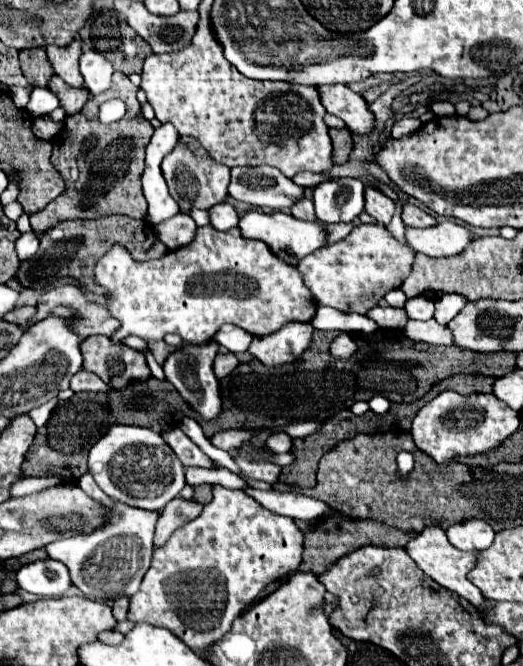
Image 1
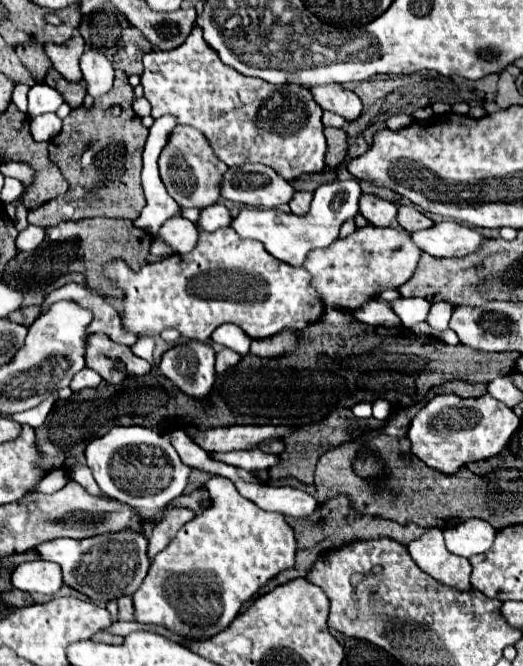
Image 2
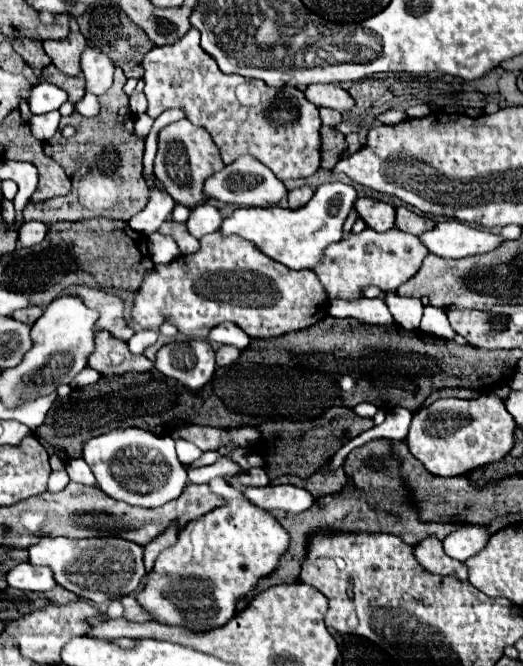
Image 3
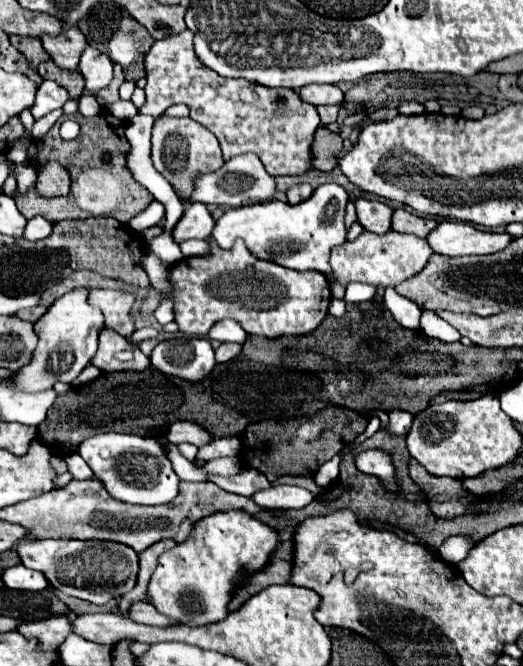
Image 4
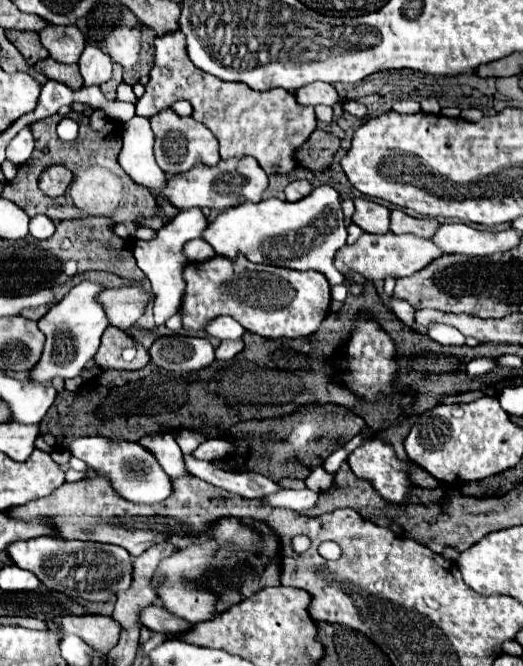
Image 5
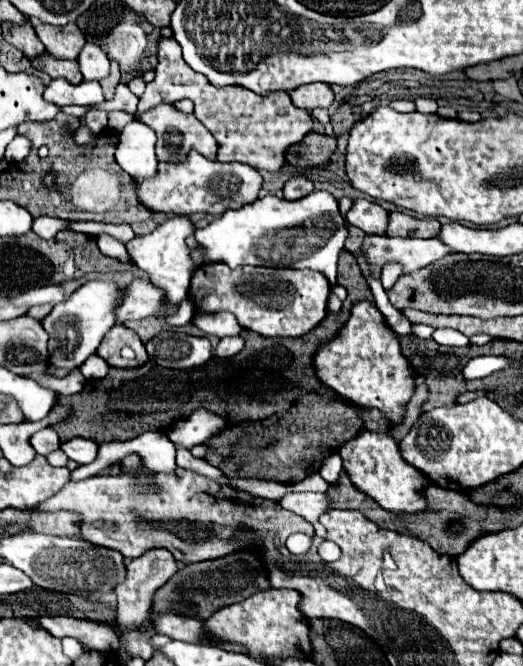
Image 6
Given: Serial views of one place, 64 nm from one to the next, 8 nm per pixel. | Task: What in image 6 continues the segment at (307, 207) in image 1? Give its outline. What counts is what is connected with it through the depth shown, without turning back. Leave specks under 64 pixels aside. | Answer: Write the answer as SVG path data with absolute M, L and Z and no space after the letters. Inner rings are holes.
M294 176L284 184L282 192L286 200L300 200L312 192L312 182L306 176Z

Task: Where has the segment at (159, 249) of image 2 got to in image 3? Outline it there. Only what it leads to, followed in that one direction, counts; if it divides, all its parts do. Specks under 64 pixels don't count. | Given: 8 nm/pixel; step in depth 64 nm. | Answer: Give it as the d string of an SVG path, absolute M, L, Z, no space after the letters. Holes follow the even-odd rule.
M155 233L148 236L148 252L155 265L167 264L182 256L172 236Z

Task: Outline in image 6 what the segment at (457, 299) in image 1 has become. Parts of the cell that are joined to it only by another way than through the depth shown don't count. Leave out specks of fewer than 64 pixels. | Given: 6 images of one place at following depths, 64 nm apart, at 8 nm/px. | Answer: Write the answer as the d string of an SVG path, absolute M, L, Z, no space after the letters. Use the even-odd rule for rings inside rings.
M438 328L438 330L432 334L432 338L434 338L438 344L442 344L442 346L468 346L468 344L470 344L468 336L460 334L458 330L452 330L452 328Z

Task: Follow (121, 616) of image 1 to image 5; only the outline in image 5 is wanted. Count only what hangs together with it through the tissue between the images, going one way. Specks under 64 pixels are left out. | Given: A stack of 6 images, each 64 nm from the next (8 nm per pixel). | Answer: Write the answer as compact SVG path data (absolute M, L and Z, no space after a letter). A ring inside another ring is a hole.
M148 606L142 610L142 624L160 634L184 634L184 630L192 630L190 622L184 622L182 618L176 618L174 614L168 614L160 606Z

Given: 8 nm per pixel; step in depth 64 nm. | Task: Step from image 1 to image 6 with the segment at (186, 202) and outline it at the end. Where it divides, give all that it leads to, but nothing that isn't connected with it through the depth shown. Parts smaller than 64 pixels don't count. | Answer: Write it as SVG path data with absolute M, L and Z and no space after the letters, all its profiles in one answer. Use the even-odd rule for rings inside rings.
M160 104L160 106L154 106L152 110L146 110L144 114L134 114L134 118L138 122L148 124L156 132L156 136L158 136L158 142L156 142L156 156L158 156L158 160L178 162L178 160L184 160L186 158L188 150L196 150L202 156L212 158L212 160L216 158L218 144L216 144L214 136L202 126L202 122L196 120L194 114L184 114L176 106Z

